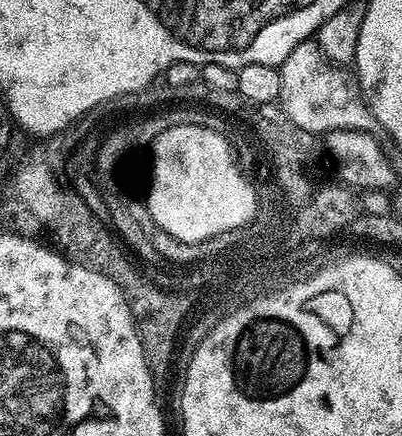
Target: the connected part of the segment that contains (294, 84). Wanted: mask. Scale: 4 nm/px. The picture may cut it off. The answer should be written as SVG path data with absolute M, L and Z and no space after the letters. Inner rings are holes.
M314 38L295 46L293 53L289 53L279 67L279 76L281 93L277 100L278 106L283 106L282 114L301 129L312 131L318 136L328 131L375 133L380 130L379 123L363 100L363 92L352 72L328 63L319 54L319 45Z

